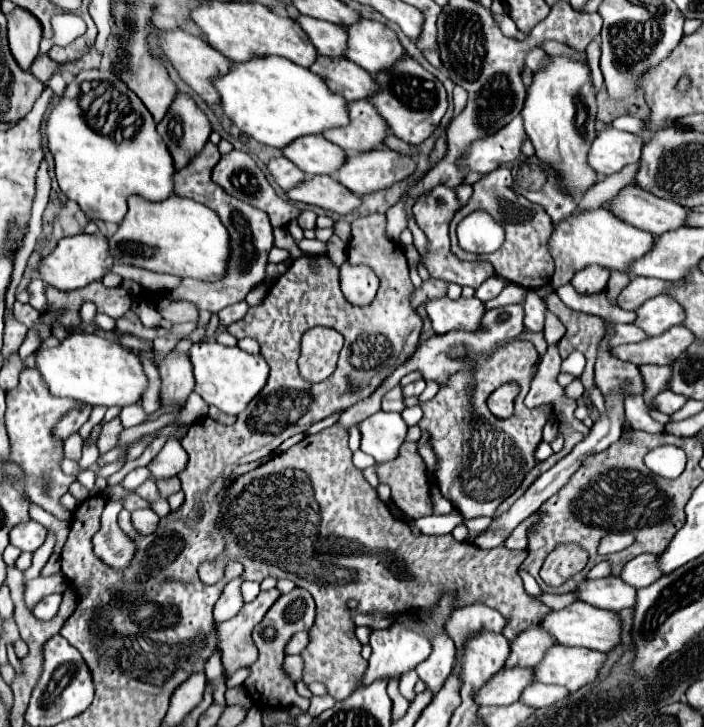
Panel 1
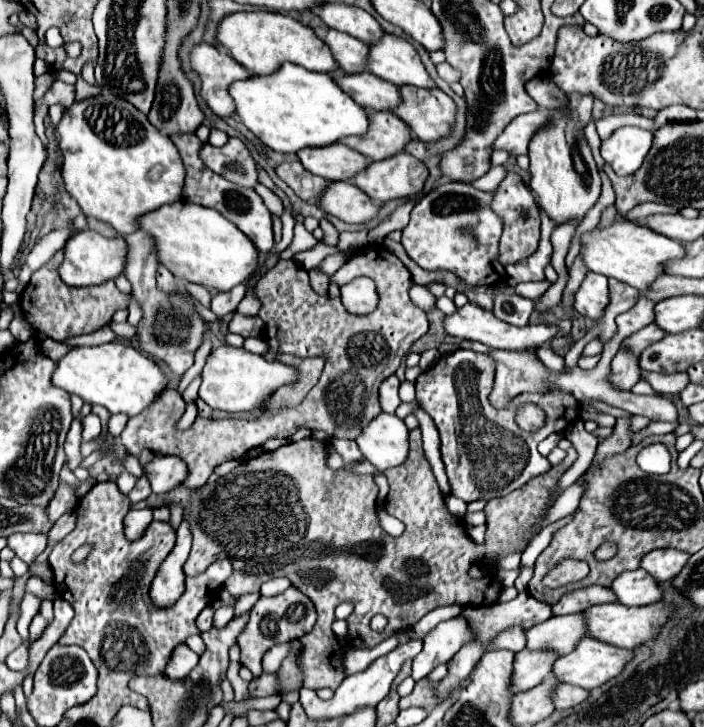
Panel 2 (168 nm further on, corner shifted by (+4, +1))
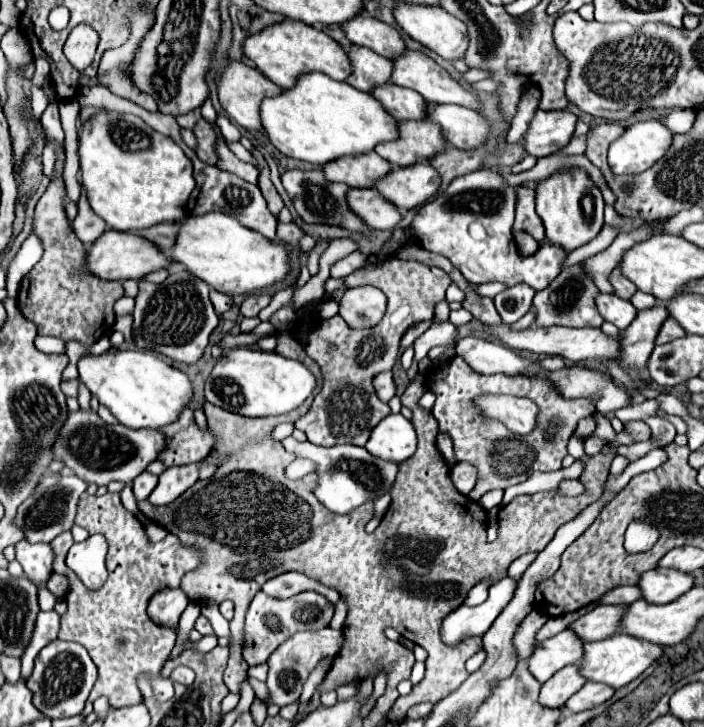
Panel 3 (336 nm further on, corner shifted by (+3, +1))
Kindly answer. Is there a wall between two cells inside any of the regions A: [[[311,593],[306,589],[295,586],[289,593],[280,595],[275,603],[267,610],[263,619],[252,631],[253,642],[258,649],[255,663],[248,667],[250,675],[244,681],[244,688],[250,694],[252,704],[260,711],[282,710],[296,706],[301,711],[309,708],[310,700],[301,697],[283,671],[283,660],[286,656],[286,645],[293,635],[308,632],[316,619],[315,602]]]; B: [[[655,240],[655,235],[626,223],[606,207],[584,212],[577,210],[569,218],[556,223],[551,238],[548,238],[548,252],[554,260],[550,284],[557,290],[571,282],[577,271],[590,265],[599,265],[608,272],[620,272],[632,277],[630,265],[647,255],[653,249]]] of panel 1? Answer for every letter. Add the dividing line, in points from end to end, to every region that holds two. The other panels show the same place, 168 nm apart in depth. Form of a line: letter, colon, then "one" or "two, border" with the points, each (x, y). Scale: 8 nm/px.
A: one
B: one

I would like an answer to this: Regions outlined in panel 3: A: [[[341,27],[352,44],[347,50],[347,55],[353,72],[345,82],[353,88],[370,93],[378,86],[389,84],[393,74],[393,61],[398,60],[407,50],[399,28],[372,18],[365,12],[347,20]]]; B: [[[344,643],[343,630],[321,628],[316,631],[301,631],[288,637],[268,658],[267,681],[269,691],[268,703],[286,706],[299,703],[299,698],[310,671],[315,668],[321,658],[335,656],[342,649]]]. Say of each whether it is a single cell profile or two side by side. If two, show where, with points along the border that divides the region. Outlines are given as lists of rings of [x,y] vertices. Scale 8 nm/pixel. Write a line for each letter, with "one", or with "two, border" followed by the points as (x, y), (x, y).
A: two, border (352, 44), (367, 47), (392, 61)
B: one

